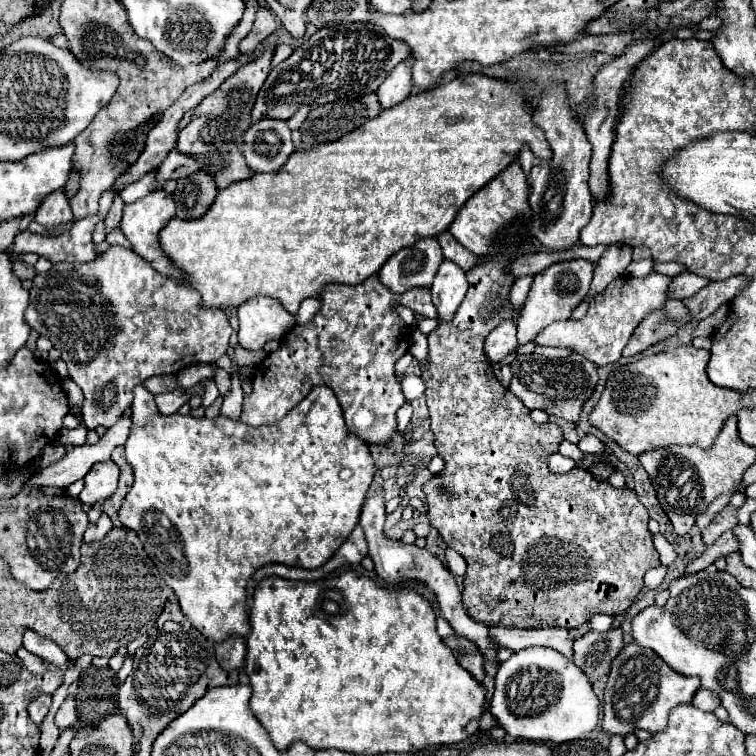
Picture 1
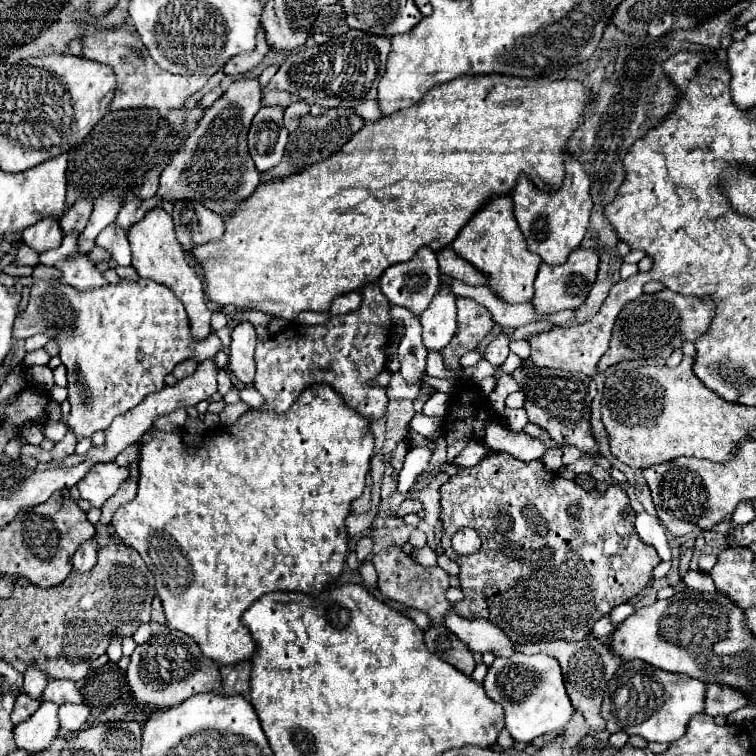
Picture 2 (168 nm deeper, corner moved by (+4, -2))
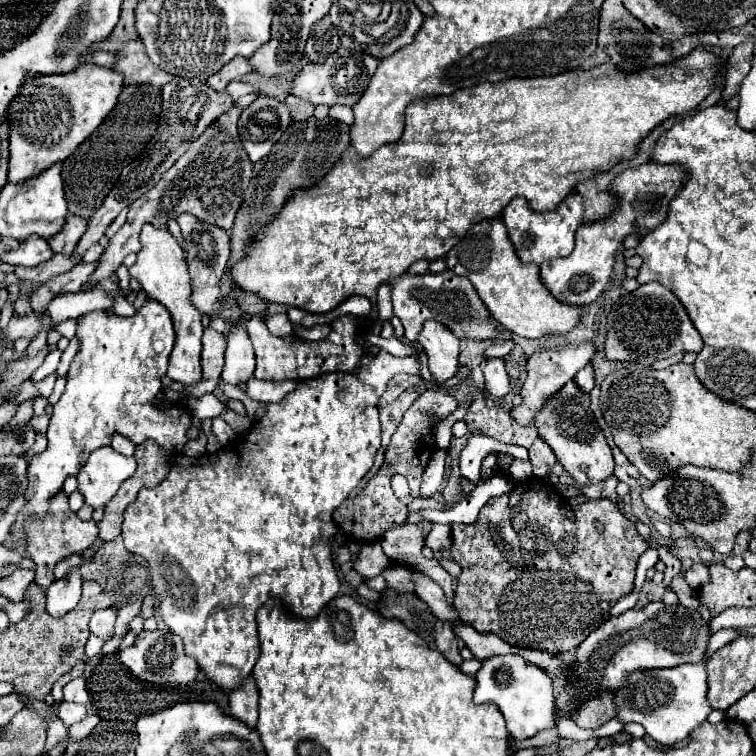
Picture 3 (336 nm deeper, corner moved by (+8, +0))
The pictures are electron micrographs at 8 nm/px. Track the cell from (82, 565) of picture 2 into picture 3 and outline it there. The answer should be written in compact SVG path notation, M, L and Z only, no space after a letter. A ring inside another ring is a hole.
M79 565L71 567L71 573L67 577L53 581L53 585L47 589L47 613L53 617L69 613L81 597L81 583L83 579Z

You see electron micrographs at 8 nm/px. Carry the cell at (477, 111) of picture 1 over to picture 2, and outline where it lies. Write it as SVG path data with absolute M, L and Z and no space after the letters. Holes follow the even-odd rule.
M477 75L477 77L459 77L451 83L433 87L419 103L413 107L395 111L389 117L381 117L379 121L369 121L357 131L341 151L333 153L325 161L307 167L297 175L289 175L289 179L267 181L257 187L257 191L241 203L235 215L225 219L225 235L223 241L209 241L207 245L195 247L193 255L199 265L203 265L203 277L207 281L207 295L211 301L219 305L237 305L241 309L257 309L285 321L293 321L301 311L329 311L331 301L339 295L361 289L367 283L375 283L383 271L391 265L413 259L413 255L421 247L431 247L433 251L441 251L453 243L457 233L465 227L465 223L493 197L511 193L517 185L519 175L527 175L531 183L539 189L551 193L563 185L565 179L565 155L567 155L567 139L575 133L575 127L581 125L587 105L591 97L587 89L579 81L553 81L547 77L522 78L507 75Z

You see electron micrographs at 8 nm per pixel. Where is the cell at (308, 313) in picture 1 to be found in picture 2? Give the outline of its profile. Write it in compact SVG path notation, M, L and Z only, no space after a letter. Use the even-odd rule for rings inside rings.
M351 292L345 295L341 295L339 299L335 299L333 301L333 305L331 305L331 315L343 315L343 313L348 313L351 311L355 311L361 305L361 295L358 292Z

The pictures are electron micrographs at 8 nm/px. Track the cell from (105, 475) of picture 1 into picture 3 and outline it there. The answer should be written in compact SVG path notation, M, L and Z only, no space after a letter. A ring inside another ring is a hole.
M99 447L91 451L87 463L77 475L79 491L85 497L85 505L99 509L119 489L119 485L135 473L135 457L115 453L111 447Z

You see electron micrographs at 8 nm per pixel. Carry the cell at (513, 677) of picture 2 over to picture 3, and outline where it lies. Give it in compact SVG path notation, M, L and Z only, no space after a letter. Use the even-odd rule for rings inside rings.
M495 655L483 661L475 679L475 703L497 703L513 739L529 739L555 727L555 683L541 667L527 663L521 655Z

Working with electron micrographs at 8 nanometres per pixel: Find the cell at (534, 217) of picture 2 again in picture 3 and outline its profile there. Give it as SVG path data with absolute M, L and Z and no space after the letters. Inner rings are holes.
M571 191L569 197L565 197L559 203L559 207L553 211L545 211L545 213L535 211L531 209L525 197L515 197L503 209L503 221L519 259L525 263L535 263L535 265L571 255L575 247L575 233L583 225L583 215L585 215L585 199L581 193L575 193L575 191Z

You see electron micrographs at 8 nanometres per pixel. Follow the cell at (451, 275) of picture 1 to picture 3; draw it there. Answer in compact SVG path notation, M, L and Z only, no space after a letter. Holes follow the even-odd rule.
M425 321L417 343L427 353L427 363L437 381L451 379L459 367L459 339L439 321Z

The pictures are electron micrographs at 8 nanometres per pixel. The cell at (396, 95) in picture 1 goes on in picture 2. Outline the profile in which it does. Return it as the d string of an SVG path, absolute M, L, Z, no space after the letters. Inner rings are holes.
M363 101L361 105L355 107L355 113L363 119L363 121L377 121L381 117L381 109L377 105L377 101Z

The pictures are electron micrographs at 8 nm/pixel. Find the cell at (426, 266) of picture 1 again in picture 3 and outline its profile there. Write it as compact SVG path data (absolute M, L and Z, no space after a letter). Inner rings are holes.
M451 271L443 273L423 273L423 275L413 275L413 273L403 273L389 281L391 285L391 301L393 301L393 311L401 319L405 327L405 337L407 341L415 341L419 329L427 319L441 321L447 325L459 339L469 337L469 339L491 339L495 335L493 325L489 323L489 311L479 299L475 287L471 281L465 277L459 277Z

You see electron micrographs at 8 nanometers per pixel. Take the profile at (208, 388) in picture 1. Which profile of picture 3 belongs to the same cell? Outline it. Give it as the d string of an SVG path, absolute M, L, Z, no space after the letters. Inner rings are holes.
M209 393L205 397L187 399L187 407L197 419L205 419L205 417L215 419L215 417L219 417L225 411L225 405L213 393Z

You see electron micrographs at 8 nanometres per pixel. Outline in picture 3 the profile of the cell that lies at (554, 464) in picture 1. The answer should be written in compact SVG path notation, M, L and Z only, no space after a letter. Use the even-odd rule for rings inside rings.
M537 439L529 447L529 461L533 465L533 475L535 477L547 477L551 473L553 465L557 463L557 457L543 439Z

